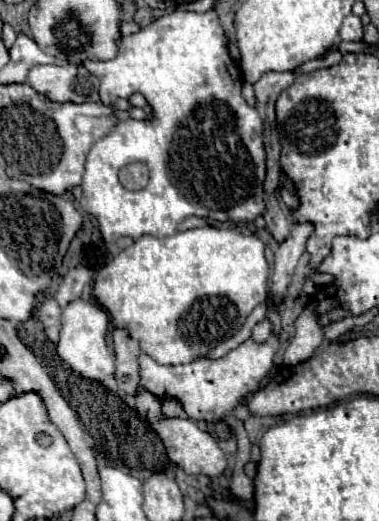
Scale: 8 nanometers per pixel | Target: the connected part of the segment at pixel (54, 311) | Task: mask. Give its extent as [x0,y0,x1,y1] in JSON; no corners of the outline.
[38,297,62,343]

